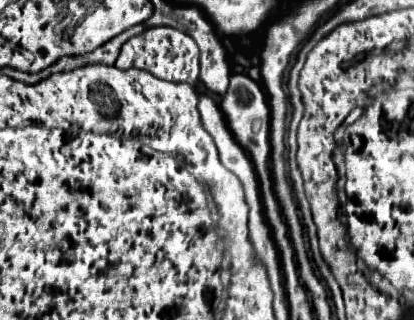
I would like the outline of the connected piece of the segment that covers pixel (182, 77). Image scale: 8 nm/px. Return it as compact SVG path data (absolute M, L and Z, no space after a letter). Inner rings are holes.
M149 27L143 33L131 37L121 47L115 65L119 69L125 69L125 67L145 69L157 79L195 85L199 79L199 49L197 49L197 43L187 33L175 27Z

